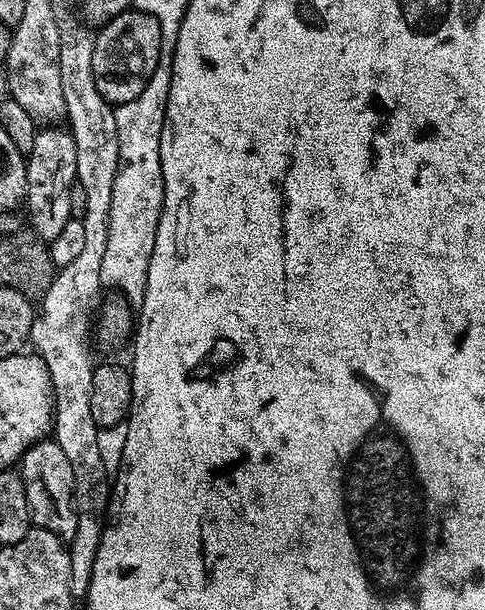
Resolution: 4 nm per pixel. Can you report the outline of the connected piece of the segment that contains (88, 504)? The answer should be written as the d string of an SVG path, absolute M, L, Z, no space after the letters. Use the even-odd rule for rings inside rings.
M91 35L65 39L58 54L58 74L62 74L62 96L66 98L68 110L66 124L78 154L75 183L81 184L86 194L86 212L80 219L86 243L79 256L75 256L74 262L53 275L50 290L42 298L38 315L33 319L30 337L31 347L44 359L50 370L52 393L56 399L54 439L58 446L62 446L74 470L72 497L76 503L76 529L67 550L72 589L76 594L87 593L94 558L102 542L110 499L110 474L98 450L100 429L90 414L90 382L94 360L88 357L84 335L88 332L88 310L95 304L102 289L100 271L102 258L106 254L106 238L110 238L110 198L113 197L114 178L120 165L115 107L108 104L98 92L94 80L92 43Z

